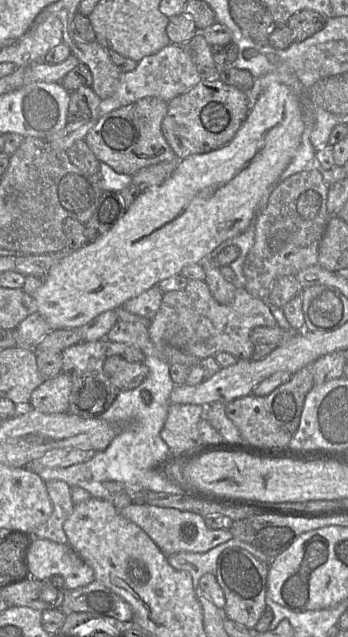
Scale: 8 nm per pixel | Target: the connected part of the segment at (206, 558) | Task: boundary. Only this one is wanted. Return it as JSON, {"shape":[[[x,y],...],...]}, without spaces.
{"shape":[[[231,538],[204,553],[180,552],[166,555],[166,560],[175,570],[186,571],[190,574],[195,591],[196,589],[199,589],[199,579],[202,575],[206,573],[215,575],[219,555],[225,549],[231,547],[241,548],[268,565],[273,560],[260,550],[236,538]]]}

